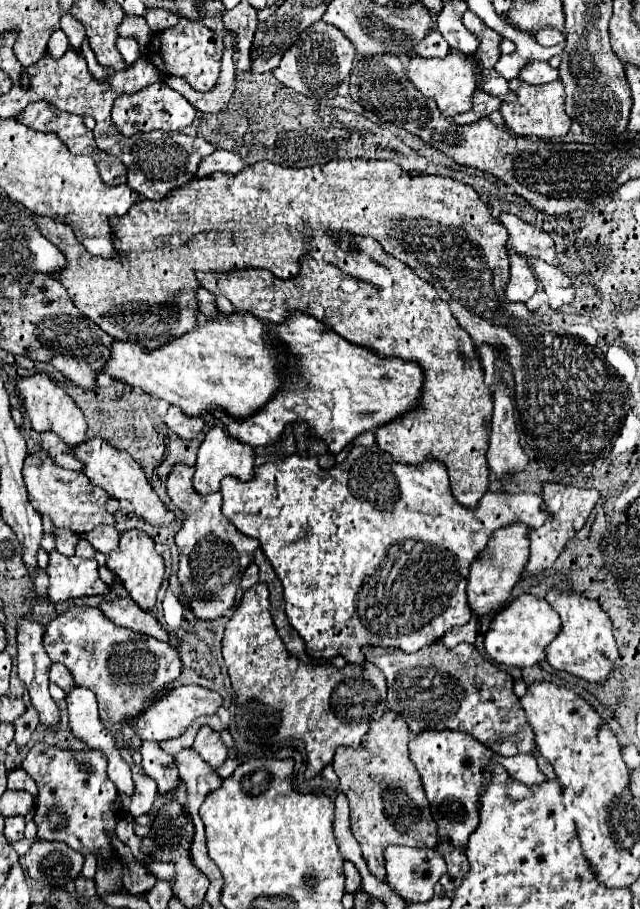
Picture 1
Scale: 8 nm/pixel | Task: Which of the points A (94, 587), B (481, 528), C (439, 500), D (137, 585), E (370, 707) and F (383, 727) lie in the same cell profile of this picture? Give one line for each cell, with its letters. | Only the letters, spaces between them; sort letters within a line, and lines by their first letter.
A
B C
D
E
F

